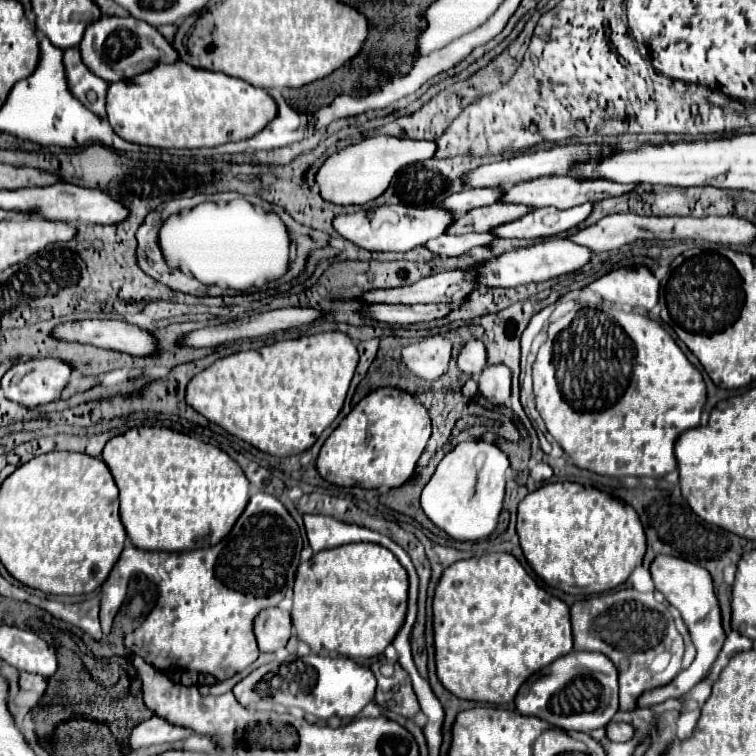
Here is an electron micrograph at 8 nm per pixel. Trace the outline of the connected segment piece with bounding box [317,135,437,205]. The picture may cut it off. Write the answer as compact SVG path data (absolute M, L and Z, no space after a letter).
M389 135L371 137L361 143L349 145L339 153L331 155L319 169L317 183L319 183L321 197L337 205L363 205L379 197L387 189L395 171L399 171L409 163L431 159L435 151L437 151L437 143L433 141L425 141L425 139L413 141L413 139L399 139Z

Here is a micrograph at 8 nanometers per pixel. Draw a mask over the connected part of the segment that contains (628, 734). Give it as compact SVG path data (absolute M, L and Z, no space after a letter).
M609 723L607 725L607 737L611 741L619 741L619 743L625 743L625 741L631 741L635 737L635 727L629 725L629 723Z

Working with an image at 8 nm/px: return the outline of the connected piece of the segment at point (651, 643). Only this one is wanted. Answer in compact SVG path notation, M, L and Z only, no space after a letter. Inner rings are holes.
M619 589L619 591L609 591L603 595L593 595L589 599L575 601L571 605L571 617L573 617L573 641L575 641L573 647L575 647L575 651L603 653L619 669L619 709L621 711L637 709L637 701L645 691L671 683L677 677L677 673L681 671L681 661L683 661L683 651L685 651L683 637L675 629L675 623L673 623L673 617L671 617L667 605L659 603L653 593L639 593L635 589ZM657 649L665 649L671 653L671 663L661 673L653 673L649 669L651 661L657 657Z

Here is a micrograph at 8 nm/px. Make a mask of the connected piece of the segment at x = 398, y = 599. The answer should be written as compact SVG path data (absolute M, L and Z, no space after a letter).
M349 543L319 551L311 561L301 563L293 591L293 627L313 653L379 657L405 623L409 579L397 557L383 545Z

